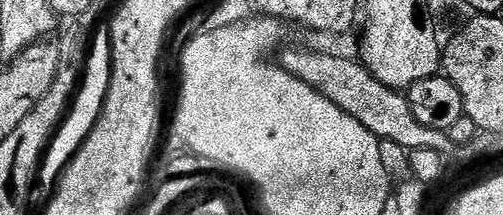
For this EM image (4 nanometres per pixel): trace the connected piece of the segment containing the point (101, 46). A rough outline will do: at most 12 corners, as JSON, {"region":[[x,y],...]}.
{"region":[[110,29],[88,52],[67,116],[39,167],[51,191],[94,128],[111,76]]}

